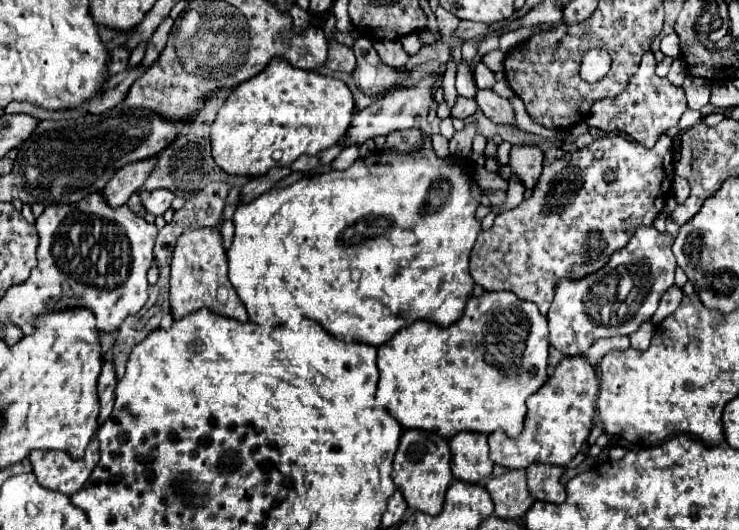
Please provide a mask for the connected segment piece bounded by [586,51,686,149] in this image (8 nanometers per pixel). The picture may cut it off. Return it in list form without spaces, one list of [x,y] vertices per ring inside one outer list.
[[[652,51],[644,53],[638,73],[630,79],[624,95],[618,95],[616,99],[600,99],[592,105],[586,123],[590,127],[598,127],[604,133],[614,133],[614,125],[618,131],[632,135],[636,141],[640,141],[644,147],[654,147],[658,135],[662,135],[668,127],[678,125],[682,113],[686,109],[686,95],[680,87],[672,85],[668,79],[656,75],[656,59]]]

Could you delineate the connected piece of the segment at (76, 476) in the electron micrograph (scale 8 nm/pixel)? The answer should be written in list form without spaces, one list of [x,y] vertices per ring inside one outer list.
[[[32,451],[30,461],[32,471],[34,463],[42,465],[42,479],[38,479],[42,487],[62,491],[66,495],[76,493],[94,469],[84,459],[72,459],[70,455],[64,455],[64,451]]]

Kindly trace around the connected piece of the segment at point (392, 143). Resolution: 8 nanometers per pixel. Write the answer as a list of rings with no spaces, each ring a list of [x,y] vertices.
[[[408,129],[408,131],[392,131],[392,135],[388,135],[388,149],[394,151],[414,151],[422,141],[422,133],[418,129]]]

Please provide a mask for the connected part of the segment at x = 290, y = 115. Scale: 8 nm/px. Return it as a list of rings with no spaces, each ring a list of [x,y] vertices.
[[[272,59],[256,77],[240,83],[212,123],[212,157],[232,175],[264,175],[277,165],[292,165],[302,153],[316,155],[336,145],[348,131],[354,113],[354,97],[340,79],[316,71],[300,71]]]

